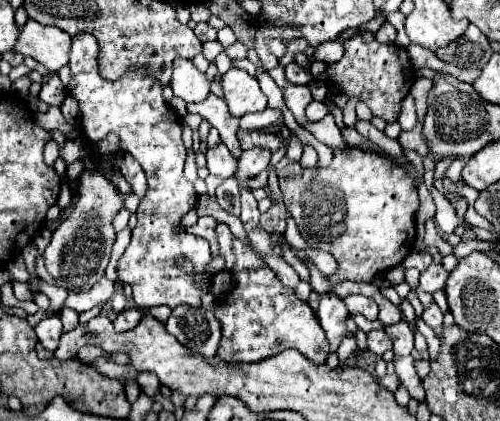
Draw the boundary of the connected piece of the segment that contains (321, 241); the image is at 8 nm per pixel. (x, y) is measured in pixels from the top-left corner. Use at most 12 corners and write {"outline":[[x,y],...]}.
{"outline":[[346,146],[322,170],[282,158],[300,234],[332,284],[400,266],[416,238],[412,174]]}

